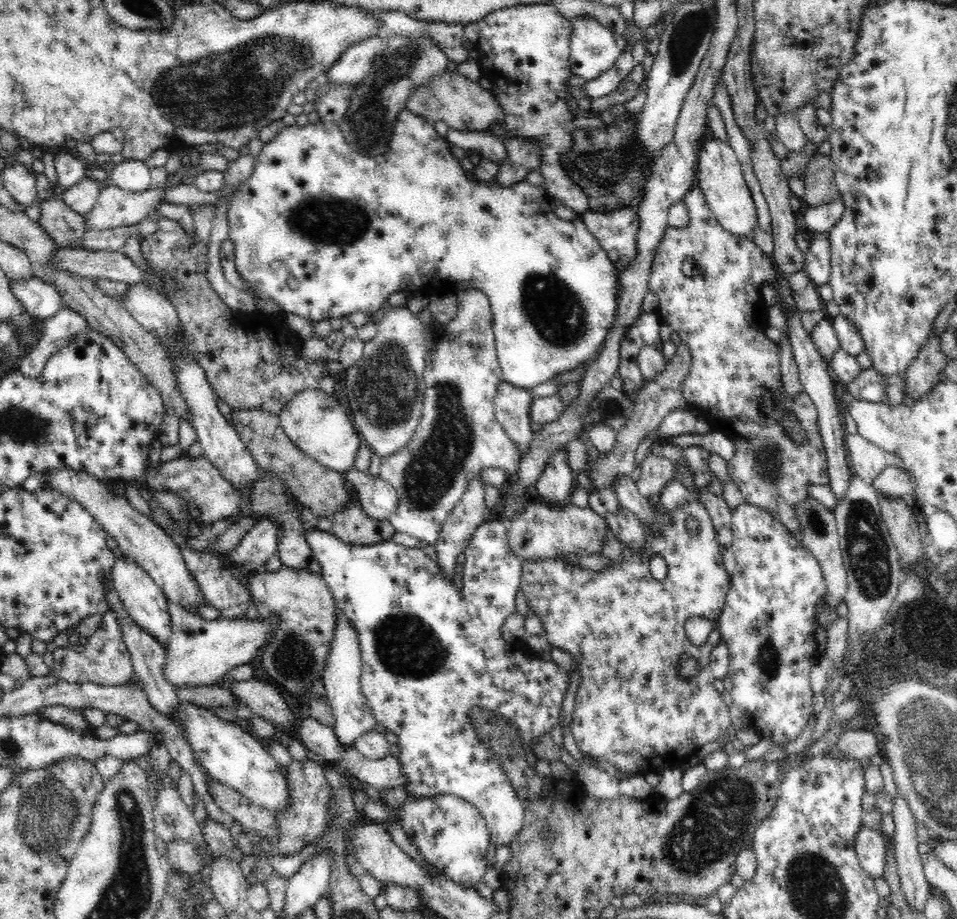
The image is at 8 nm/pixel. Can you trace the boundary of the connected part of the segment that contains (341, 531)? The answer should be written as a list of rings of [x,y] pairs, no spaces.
[[[350,500],[342,512],[336,512],[331,533],[349,545],[373,545],[390,540],[395,528],[389,521],[368,517],[359,500]]]

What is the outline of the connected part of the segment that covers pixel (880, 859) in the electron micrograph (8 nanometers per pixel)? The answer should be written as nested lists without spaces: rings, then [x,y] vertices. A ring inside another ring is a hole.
[[[860,826],[855,838],[855,851],[861,867],[872,879],[883,876],[885,865],[884,837],[867,826]]]

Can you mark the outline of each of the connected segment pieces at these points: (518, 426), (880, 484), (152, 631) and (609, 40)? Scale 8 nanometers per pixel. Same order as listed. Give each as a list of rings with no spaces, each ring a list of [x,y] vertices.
[[[502,380],[494,397],[495,417],[523,459],[531,450],[536,432],[532,431],[530,415],[533,397],[528,389],[516,388]]]
[[[888,466],[872,482],[872,486],[876,488],[879,496],[887,496],[893,500],[900,498],[908,505],[915,501],[915,479],[896,466]]]
[[[124,556],[115,558],[111,579],[113,588],[122,600],[122,605],[132,620],[136,622],[137,628],[144,629],[144,632],[152,636],[153,640],[158,641],[162,646],[164,643],[168,643],[173,633],[172,617],[167,605],[168,600],[162,593],[160,586],[153,582],[152,577],[148,576],[148,573],[137,562]]]
[[[574,16],[570,18],[570,27],[572,35],[569,40],[569,64],[572,67],[573,74],[578,74],[584,80],[594,80],[600,74],[606,72],[618,60],[623,52],[616,46],[616,40],[611,28],[604,25],[597,16]]]

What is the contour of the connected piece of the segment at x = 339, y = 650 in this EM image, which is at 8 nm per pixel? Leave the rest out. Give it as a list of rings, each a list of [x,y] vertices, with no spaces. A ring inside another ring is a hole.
[[[336,606],[336,622],[334,625],[333,639],[323,670],[323,684],[326,690],[327,701],[333,710],[334,735],[338,742],[350,748],[365,733],[373,731],[376,720],[371,716],[371,712],[365,704],[365,698],[361,696],[360,674],[361,656],[360,645],[357,644],[357,634],[353,632],[351,626],[347,624],[344,616],[341,616],[340,609]]]

